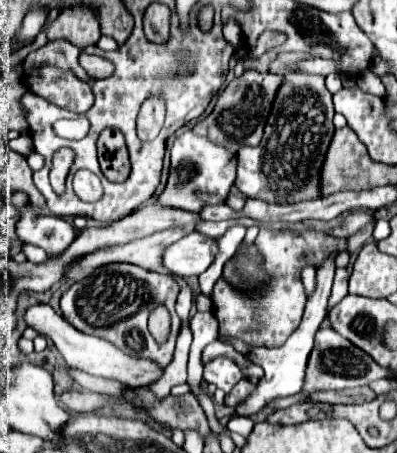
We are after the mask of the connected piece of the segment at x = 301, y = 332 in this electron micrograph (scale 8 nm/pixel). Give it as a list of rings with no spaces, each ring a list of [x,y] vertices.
[[[330,256],[328,260],[324,260],[324,264],[316,270],[316,290],[314,294],[308,298],[306,302],[306,310],[304,310],[304,318],[298,326],[298,330],[290,336],[290,340],[286,340],[286,344],[282,348],[266,348],[256,347],[252,348],[248,346],[242,340],[235,338],[224,338],[224,340],[231,344],[235,350],[242,354],[248,354],[248,358],[256,364],[260,364],[264,368],[264,378],[258,382],[258,388],[256,392],[236,408],[236,412],[240,416],[250,416],[250,414],[256,414],[260,412],[270,400],[274,398],[280,398],[280,396],[290,396],[290,394],[298,394],[302,392],[302,386],[304,386],[304,376],[306,376],[306,364],[308,364],[308,356],[314,348],[314,336],[322,324],[322,320],[326,318],[326,302],[328,302],[328,296],[330,296],[330,288],[332,288],[332,280],[334,280],[334,256]]]

